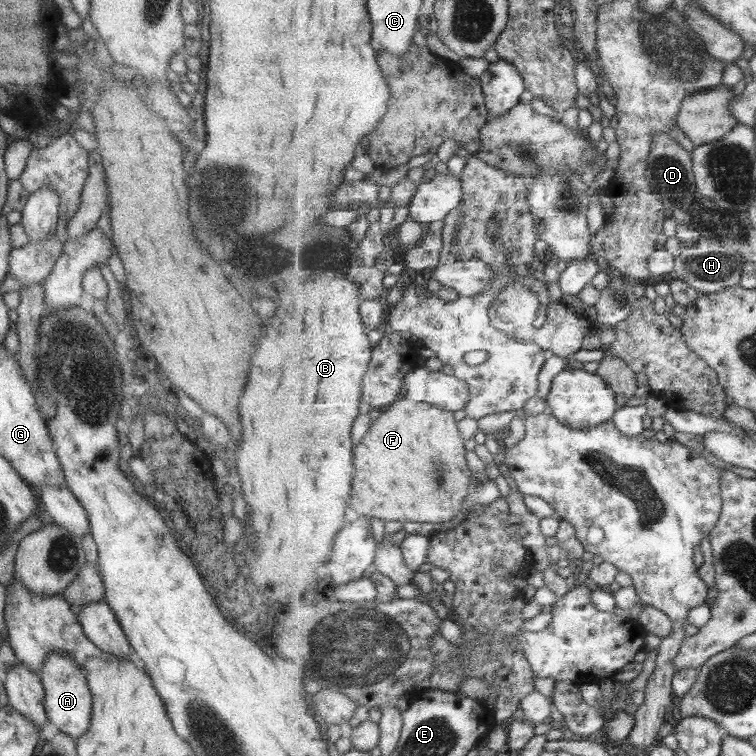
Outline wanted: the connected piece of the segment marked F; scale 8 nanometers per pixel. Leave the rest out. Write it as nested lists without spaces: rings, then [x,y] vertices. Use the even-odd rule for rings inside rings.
[[[405,396],[397,399],[392,405],[380,412],[367,433],[367,438],[357,446],[357,482],[353,482],[353,492],[350,507],[358,514],[365,514],[365,517],[377,518],[381,521],[397,522],[449,522],[453,520],[459,510],[463,508],[463,502],[469,494],[473,494],[475,484],[474,475],[469,470],[469,450],[465,450],[465,438],[460,432],[460,421],[455,418],[455,411],[438,407],[428,402],[411,400]]]

